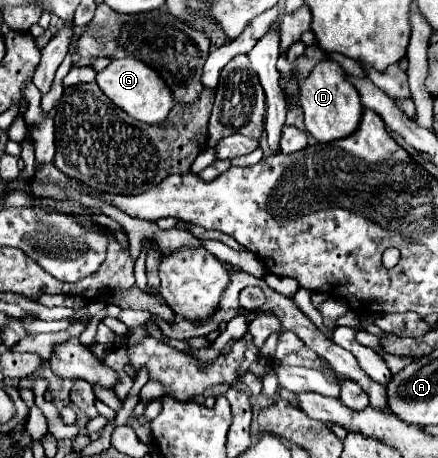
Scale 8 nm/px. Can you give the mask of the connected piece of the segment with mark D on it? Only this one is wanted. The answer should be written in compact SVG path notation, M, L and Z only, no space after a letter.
M331 59L317 63L311 75L299 85L301 85L301 107L305 113L305 129L319 143L337 141L349 137L349 133L355 133L363 115L363 107L357 89L353 89L353 85L347 83L347 79L343 77L343 67L339 63Z

